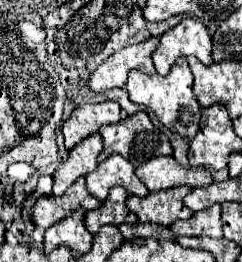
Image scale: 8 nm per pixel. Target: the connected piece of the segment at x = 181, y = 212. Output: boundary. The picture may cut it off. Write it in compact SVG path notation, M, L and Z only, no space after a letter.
M176 187L176 189L162 189L156 193L148 193L146 197L130 195L126 205L130 211L138 215L140 223L160 223L172 225L178 219L192 217L192 211L184 205L184 197L190 193L192 187Z

